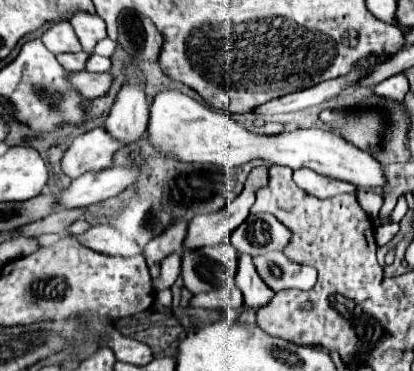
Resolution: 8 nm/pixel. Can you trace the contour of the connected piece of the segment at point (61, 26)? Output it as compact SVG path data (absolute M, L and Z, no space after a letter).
M66 19L56 21L48 31L44 31L42 41L52 53L76 53L76 51L82 51L80 41L76 39L76 33L72 31L70 21L66 21Z

